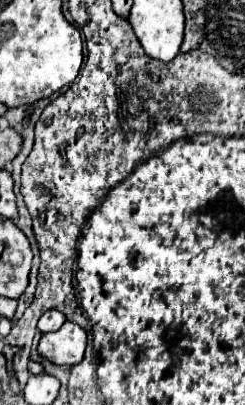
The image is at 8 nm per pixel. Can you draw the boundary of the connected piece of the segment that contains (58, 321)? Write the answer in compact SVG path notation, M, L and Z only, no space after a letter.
M52 309L52 311L46 311L46 313L40 317L40 321L38 321L38 331L40 331L40 333L58 331L64 321L66 321L66 319L64 319L64 315L62 315L60 311L54 311L54 309Z

